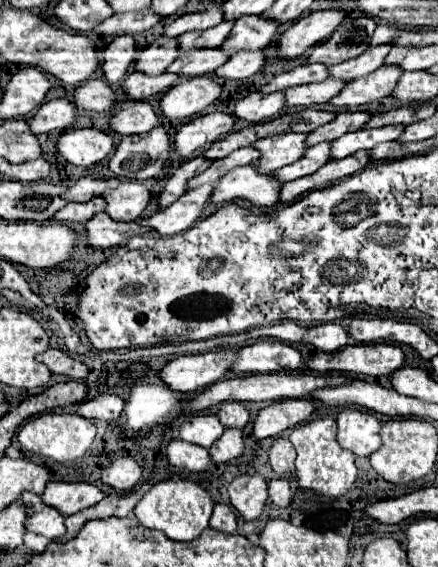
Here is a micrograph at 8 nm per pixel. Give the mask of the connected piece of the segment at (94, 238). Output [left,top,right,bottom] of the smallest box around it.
[85,212,139,250]

